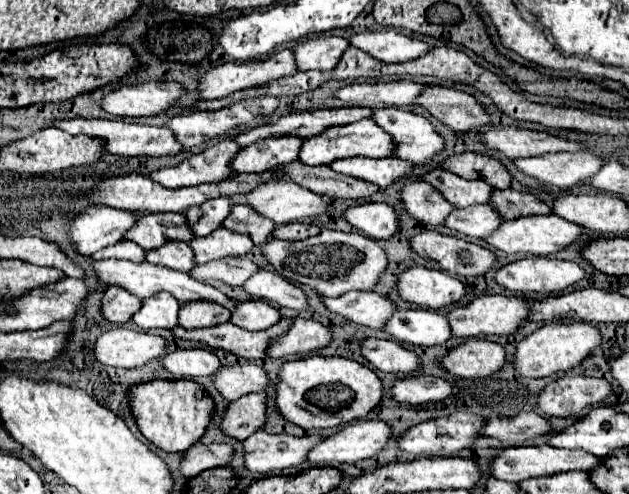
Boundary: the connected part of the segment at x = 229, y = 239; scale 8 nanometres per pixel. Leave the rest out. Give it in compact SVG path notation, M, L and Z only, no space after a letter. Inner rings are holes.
M219 228L209 236L193 238L189 244L195 252L195 258L199 264L213 262L217 258L229 258L229 256L245 256L253 248L253 240L243 234L233 234L233 230Z

